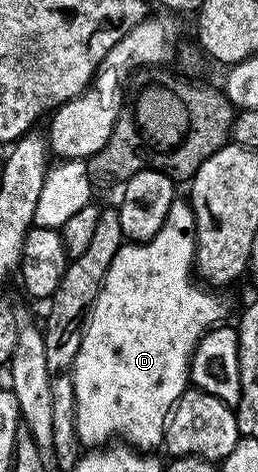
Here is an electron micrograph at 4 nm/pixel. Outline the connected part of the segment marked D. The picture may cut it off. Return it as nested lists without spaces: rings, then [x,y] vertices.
[[[179,197],[173,205],[169,205],[169,215],[165,217],[165,225],[144,243],[134,241],[124,242],[122,247],[117,249],[117,257],[113,257],[113,265],[109,265],[109,273],[105,273],[105,281],[95,298],[95,304],[90,309],[85,319],[83,329],[83,340],[81,349],[77,353],[75,362],[75,424],[77,425],[77,437],[83,445],[107,445],[112,441],[122,441],[126,446],[133,447],[137,451],[151,453],[163,447],[163,430],[167,427],[167,421],[171,410],[175,408],[175,402],[188,390],[189,376],[191,374],[191,358],[195,347],[201,341],[205,332],[211,330],[227,315],[227,303],[222,299],[220,292],[215,289],[208,289],[202,282],[197,281],[193,274],[195,265],[195,214],[190,202],[186,198]]]

